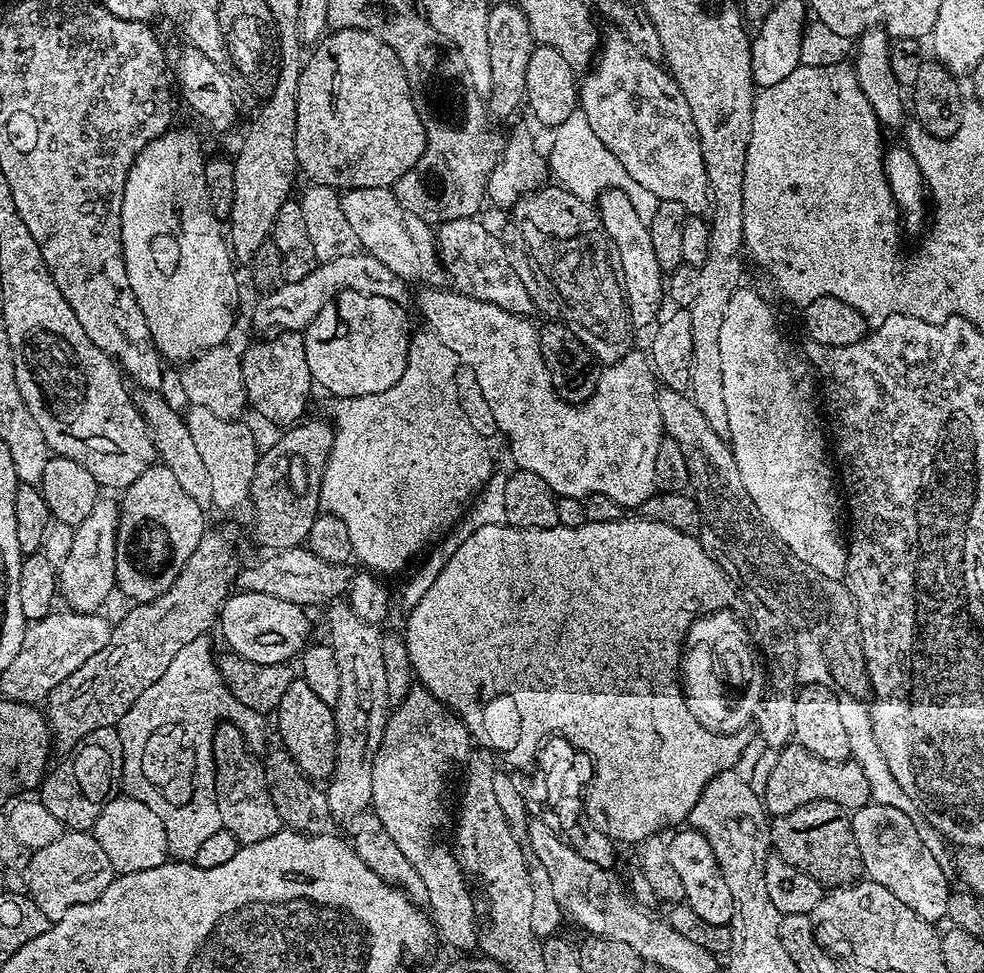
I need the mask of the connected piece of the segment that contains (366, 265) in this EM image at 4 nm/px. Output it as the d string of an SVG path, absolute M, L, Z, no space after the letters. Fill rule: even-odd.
M363 250L344 253L334 259L321 261L306 277L298 282L286 282L268 296L261 297L252 314L252 324L260 330L278 332L302 332L322 308L342 292L361 292L367 296L377 296L393 300L398 305L405 303L409 285L390 266L378 262L378 258L369 256Z

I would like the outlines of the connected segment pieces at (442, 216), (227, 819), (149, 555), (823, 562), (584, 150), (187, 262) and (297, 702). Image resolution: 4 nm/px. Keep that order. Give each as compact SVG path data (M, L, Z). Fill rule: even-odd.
M419 108L418 118L422 118L422 126L426 130L426 146L424 147L424 153L422 158L418 158L418 162L408 173L402 178L398 178L394 185L394 195L396 201L401 204L405 210L410 214L414 214L418 218L422 218L430 226L443 226L448 224L451 220L467 220L477 215L476 211L480 208L480 203L485 203L486 200L486 189L488 187L488 176L492 172L493 166L502 151L502 136L495 132L491 123L487 124L486 127L482 128L482 124L434 124L434 116L432 116L432 108Z
M220 726L212 733L214 757L212 786L220 815L220 826L230 834L234 834L234 838L241 846L266 842L266 838L282 831L278 810L274 810L274 802L270 802L270 794L266 790L266 778L261 761L255 760L248 753L244 743L246 737L236 726Z
M163 466L147 468L121 496L116 525L116 588L132 602L148 604L170 590L184 563L194 554L206 531L205 511Z
M747 286L737 288L734 294L730 294L730 302L726 302L726 318L722 318L722 334L718 338L718 347L722 353L722 391L726 398L726 414L730 417L730 430L728 431L730 447L736 459L738 474L742 474L742 486L752 500L752 507L756 509L757 517L759 517L771 535L775 536L789 552L793 552L796 555L797 560L806 562L814 570L818 570L818 574L826 574L826 578L844 580L848 570L848 550L842 536L840 540L840 524L836 521L838 488L834 483L833 469L830 467L830 452L826 447L826 436L822 431L821 421L820 424L816 421L818 404L817 401L816 404L812 401L812 392L814 396L814 380L810 375L810 368L806 363L805 357L801 353L799 356L788 345L787 338L780 333L780 328L776 325L776 316L772 313L771 306L758 293L751 292Z
M577 108L570 117L559 125L553 133L554 140L551 150L548 150L549 169L558 178L557 183L574 194L585 203L593 203L609 184L616 183L620 189L626 192L628 198L640 220L649 224L654 220L655 211L658 210L660 200L650 190L643 189L626 173L625 167L618 162L612 151L608 150L602 140L594 134L593 127L586 121L583 111Z
M169 130L163 132L158 138L154 138L149 144L136 155L136 161L130 166L128 180L124 183L124 193L120 203L120 229L122 230L122 250L124 251L124 265L126 274L130 282L130 290L146 322L148 330L152 335L152 343L157 352L165 361L180 360L187 362L208 348L218 348L225 343L224 340L232 332L232 311L236 308L236 276L232 273L233 257L230 255L230 245L222 231L221 221L216 219L212 213L212 207L208 201L208 187L204 177L205 157L200 156L200 148L196 145L196 140L192 136L187 136L184 132Z
M294 678L274 713L281 747L314 782L329 779L336 765L336 722L331 705L322 702L302 678Z

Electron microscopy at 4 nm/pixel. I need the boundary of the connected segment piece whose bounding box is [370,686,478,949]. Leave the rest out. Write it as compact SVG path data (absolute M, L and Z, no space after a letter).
M413 686L409 688L407 696L403 700L399 701L391 709L388 721L384 727L384 733L382 734L382 740L376 751L376 757L372 760L372 802L370 805L371 811L374 813L376 819L382 822L382 826L386 830L386 834L390 834L390 838L394 840L394 846L398 846L398 850L402 854L406 854L407 861L410 862L410 866L414 866L414 870L418 872L422 878L422 882L426 884L426 894L428 895L426 901L426 908L432 911L431 923L434 925L434 932L441 936L446 943L452 948L473 948L475 949L478 944L478 934L476 931L476 925L471 919L469 912L469 894L468 894L468 882L463 872L460 871L459 864L455 860L454 848L451 843L448 844L444 841L444 831L449 831L450 828L450 816L448 820L448 791L452 788L452 783L457 783L458 773L463 769L464 764L468 760L468 753L470 751L470 737L468 735L468 728L460 721L460 717L452 711L451 708L443 705L440 701L434 699L423 686Z

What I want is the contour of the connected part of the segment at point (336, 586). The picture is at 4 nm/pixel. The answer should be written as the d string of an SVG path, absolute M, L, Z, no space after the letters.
M307 547L285 548L237 573L236 584L241 591L270 594L303 608L339 601L348 591L352 570L349 565L330 564L318 559Z

